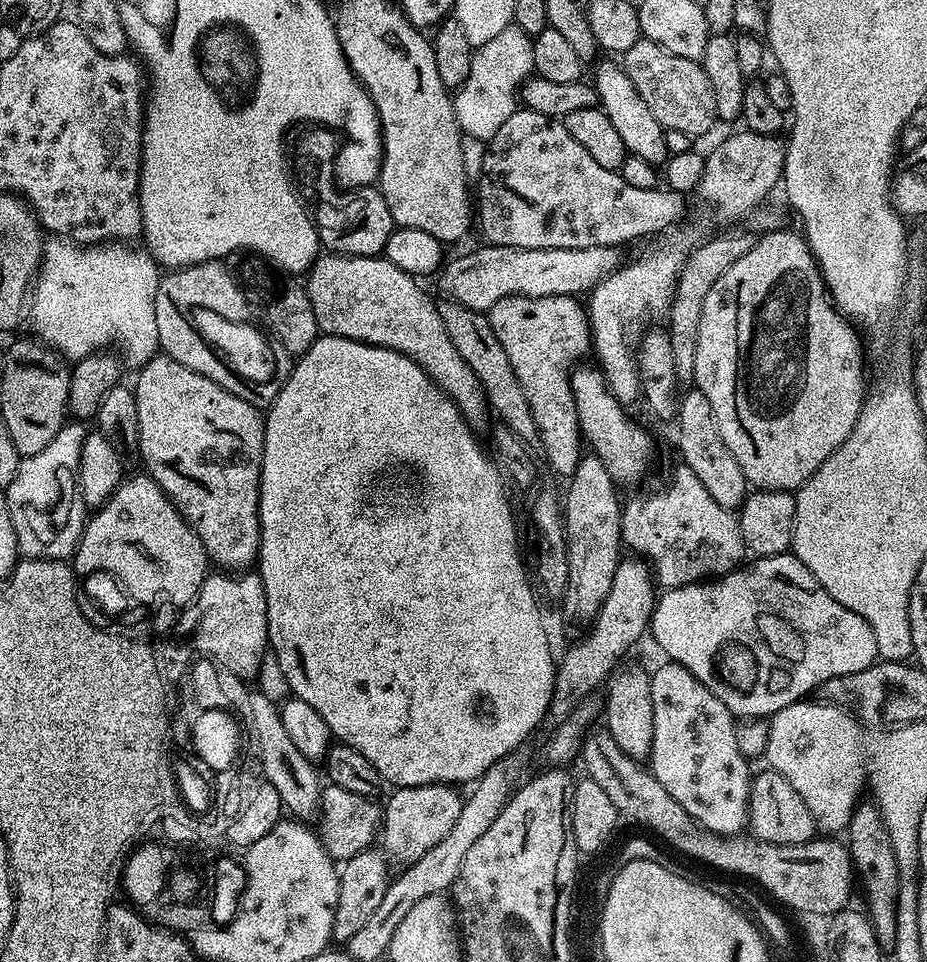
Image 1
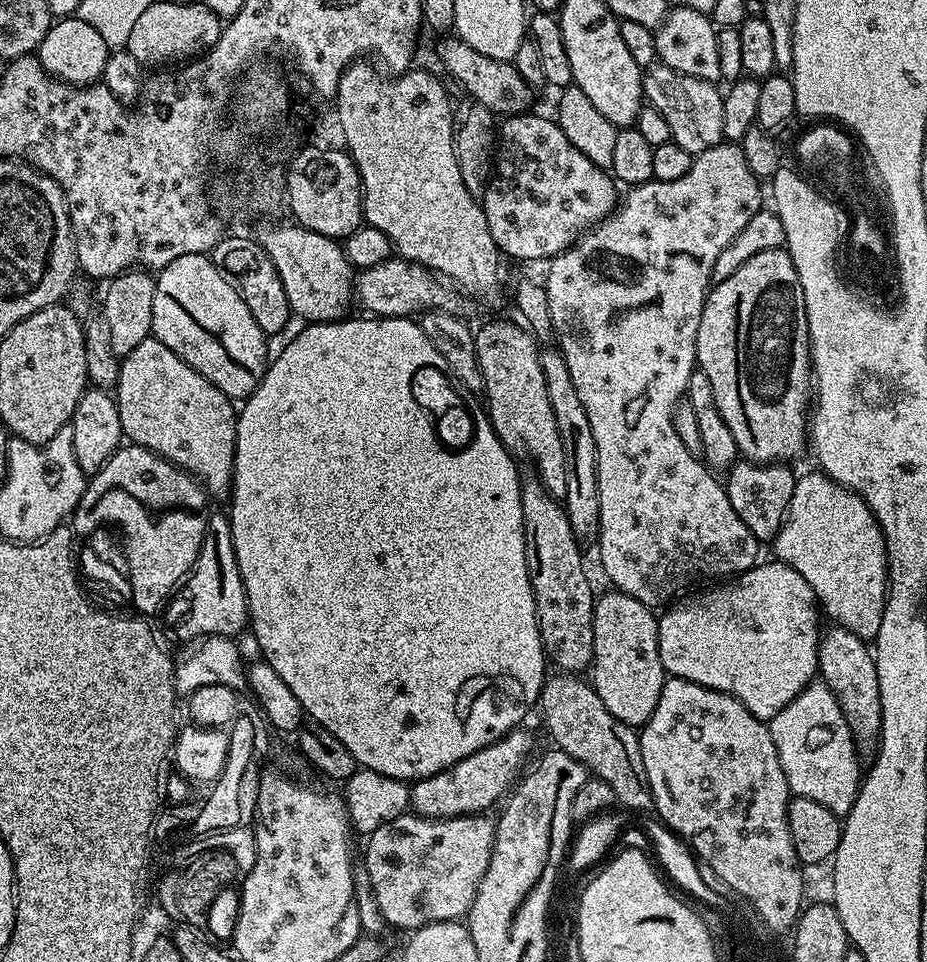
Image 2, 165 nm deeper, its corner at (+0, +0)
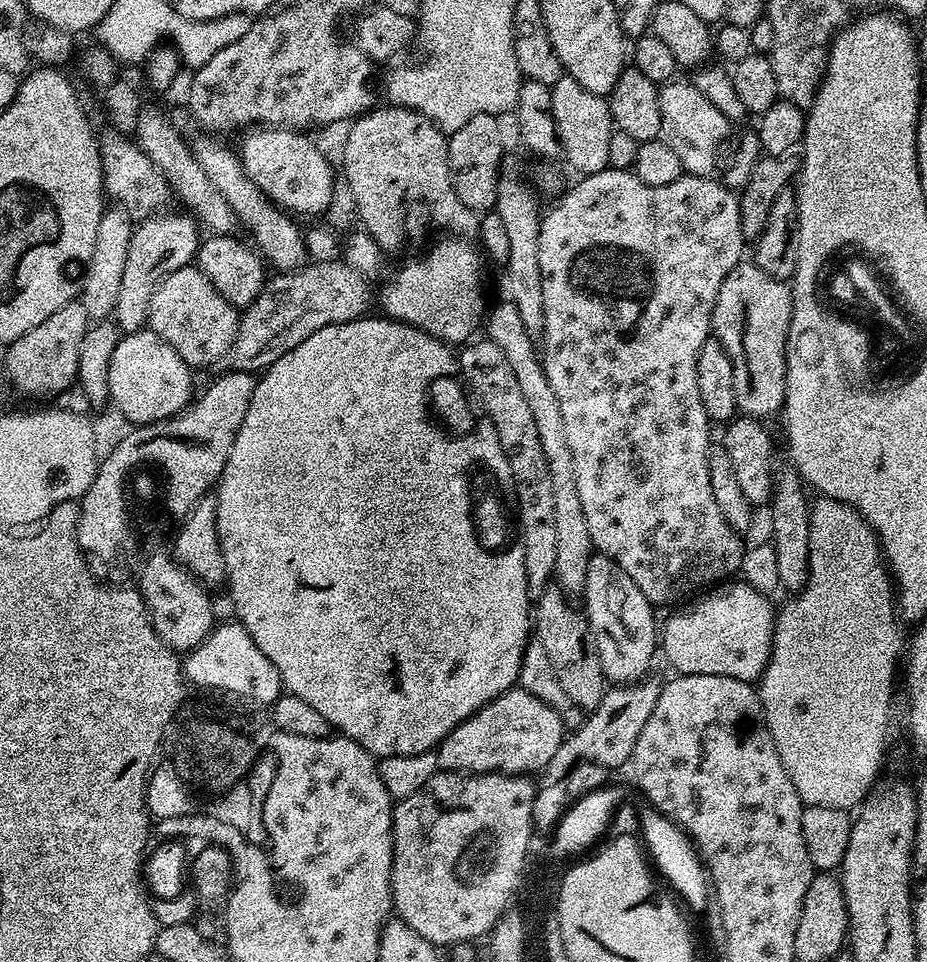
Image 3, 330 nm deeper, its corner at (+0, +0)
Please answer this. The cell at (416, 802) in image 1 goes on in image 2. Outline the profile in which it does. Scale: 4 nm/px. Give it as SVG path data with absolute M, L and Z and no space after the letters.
M513 730L498 742L462 758L462 762L430 778L415 781L410 788L411 811L417 816L431 816L434 820L487 813L488 807L495 800L500 798L502 800L509 789L517 783L521 775L520 767L523 766L524 759L532 748L531 734L520 731L524 730Z

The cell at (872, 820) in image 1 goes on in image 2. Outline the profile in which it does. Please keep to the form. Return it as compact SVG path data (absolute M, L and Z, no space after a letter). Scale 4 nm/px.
M828 626L820 634L819 679L834 694L842 714L852 731L856 751L861 757L872 758L880 739L880 695L878 694L878 670L871 647L853 634L849 628Z

